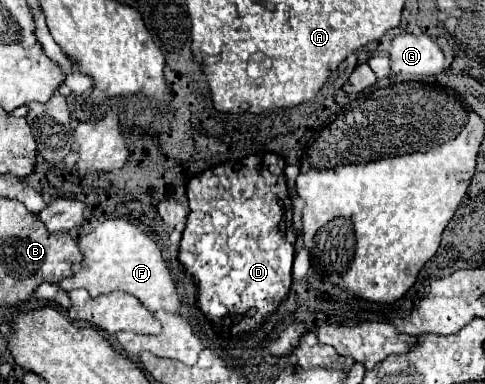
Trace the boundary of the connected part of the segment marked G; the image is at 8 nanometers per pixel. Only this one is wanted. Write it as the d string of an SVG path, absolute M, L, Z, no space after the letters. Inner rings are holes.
M397 34L389 58L391 70L403 80L439 76L445 70L445 56L427 34Z

